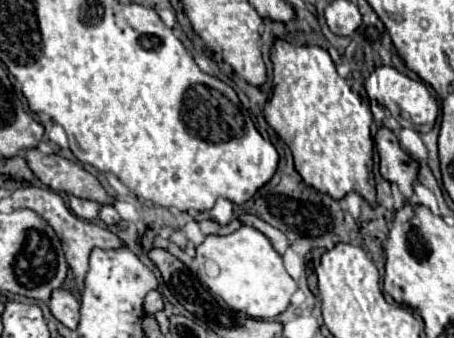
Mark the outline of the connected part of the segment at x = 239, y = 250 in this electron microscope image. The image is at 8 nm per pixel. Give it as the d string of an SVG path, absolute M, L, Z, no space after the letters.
M241 225L237 231L225 237L207 235L205 241L197 247L197 261L201 265L201 283L219 295L231 309L253 319L275 319L289 307L291 295L297 291L297 283L285 271L283 259L271 241L249 225Z

